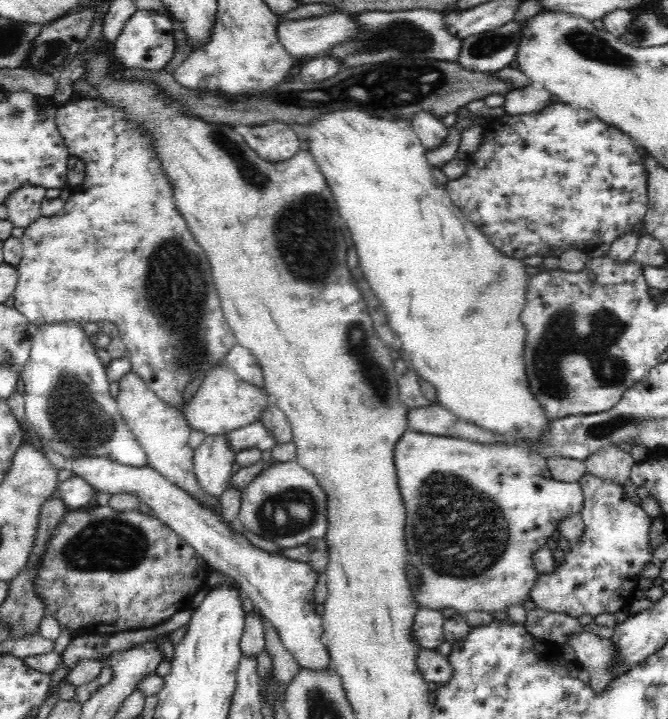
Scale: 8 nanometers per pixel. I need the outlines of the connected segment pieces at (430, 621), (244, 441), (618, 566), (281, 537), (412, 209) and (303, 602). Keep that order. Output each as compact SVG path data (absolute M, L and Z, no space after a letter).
M420 607L414 619L414 641L422 649L437 651L436 648L446 642L444 624L441 611Z
M261 421L226 433L224 437L226 437L228 445L232 447L234 454L249 448L258 448L262 451L270 450L275 446L272 435L266 431Z
M586 472L578 482L584 491L584 508L580 514L585 524L584 534L572 544L572 550L565 553L564 562L552 574L539 575L528 597L538 609L564 613L574 618L584 614L594 618L605 612L614 614L634 599L640 572L644 570L646 562L652 560L652 553L648 549L648 530L652 519L641 505L636 505L624 494L622 486L612 483L610 479L600 479Z
M297 460L270 461L241 492L239 520L256 536L283 548L292 548L310 539L323 538L326 529L326 495L316 477Z
M346 109L343 111L324 113L321 117L314 119L308 124L309 150L316 165L320 167L320 173L326 177L335 204L343 221L344 228L352 245L357 250L360 268L370 289L374 292L376 299L380 301L380 306L384 314L388 317L390 328L396 333L401 342L401 348L410 358L414 371L419 377L432 383L437 392L436 402L447 408L452 414L465 422L474 424L484 431L501 434L507 438L540 438L549 426L549 421L540 407L540 403L530 394L530 385L524 372L524 342L526 342L526 328L522 322L518 322L524 304L526 304L526 288L528 288L528 278L526 266L523 260L518 258L506 258L495 246L492 246L488 237L480 231L476 225L467 220L463 213L453 204L452 199L446 192L445 185L438 184L432 174L431 166L427 162L427 150L423 148L419 136L412 127L399 128L396 125L396 118L385 118L372 116L364 111L356 109Z
M81 456L68 460L68 467L76 476L89 482L96 491L110 494L135 494L150 506L152 512L168 525L184 542L204 558L213 571L236 581L244 596L250 598L254 610L262 619L269 620L281 639L282 645L292 654L296 663L304 670L326 672L332 668L325 642L322 641L321 616L312 605L313 590L318 575L310 565L272 554L252 545L246 537L231 529L220 516L200 507L190 495L180 487L166 480L157 470L147 464L143 467L124 466L104 457Z

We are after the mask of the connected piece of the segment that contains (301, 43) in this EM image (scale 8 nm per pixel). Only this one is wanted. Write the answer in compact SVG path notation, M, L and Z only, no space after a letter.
M334 13L309 19L282 20L276 26L276 37L294 58L318 56L328 48L348 40L356 32L356 23L350 19L349 13Z

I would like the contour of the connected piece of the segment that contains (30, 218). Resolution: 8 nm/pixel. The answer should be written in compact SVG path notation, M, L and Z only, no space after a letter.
M27 183L6 196L4 206L7 220L14 227L29 228L41 218L41 202L46 198L47 190L38 185Z

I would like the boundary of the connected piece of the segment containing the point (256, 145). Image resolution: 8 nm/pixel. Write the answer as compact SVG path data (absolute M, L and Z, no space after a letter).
M268 121L254 127L240 125L233 129L262 160L273 164L291 160L301 150L301 140L294 133L292 125L280 121Z

